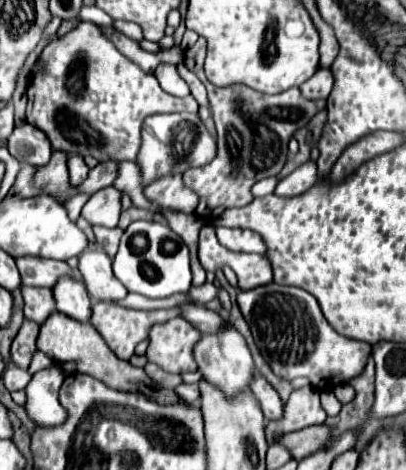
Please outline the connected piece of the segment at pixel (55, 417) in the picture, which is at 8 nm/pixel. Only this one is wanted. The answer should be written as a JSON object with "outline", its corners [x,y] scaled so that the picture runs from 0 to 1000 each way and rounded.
{"outline":[[[133,770],[123,783],[99,787],[79,800],[64,821],[69,885],[99,906],[138,906],[163,889],[158,868],[143,855],[143,830],[158,813],[158,787]]]}

